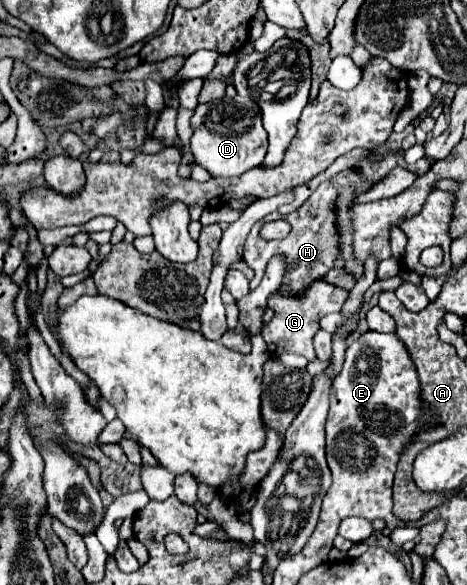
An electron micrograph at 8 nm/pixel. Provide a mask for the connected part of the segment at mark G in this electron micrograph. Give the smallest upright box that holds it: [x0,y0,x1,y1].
[262,280,348,360]

